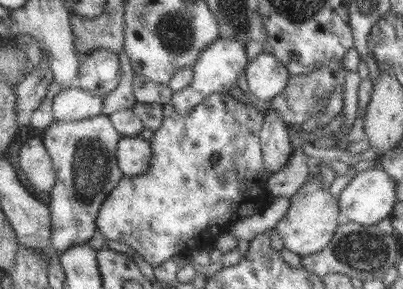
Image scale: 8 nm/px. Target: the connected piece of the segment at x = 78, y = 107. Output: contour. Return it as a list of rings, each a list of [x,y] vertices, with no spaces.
[[[80,86],[63,89],[56,95],[53,112],[57,120],[89,120],[105,114],[106,97]]]

